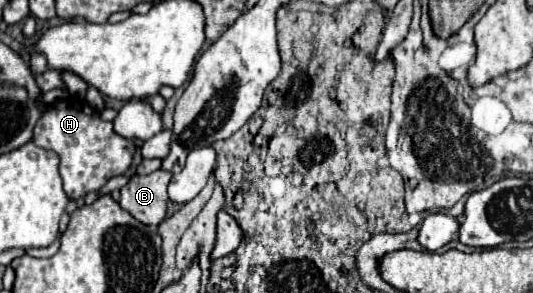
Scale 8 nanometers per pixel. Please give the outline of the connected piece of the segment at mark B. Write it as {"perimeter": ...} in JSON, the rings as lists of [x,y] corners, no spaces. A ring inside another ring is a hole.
{"perimeter":[[[157,170],[147,176],[131,176],[121,188],[121,208],[141,224],[161,224],[167,212],[167,184],[171,172]]]}

